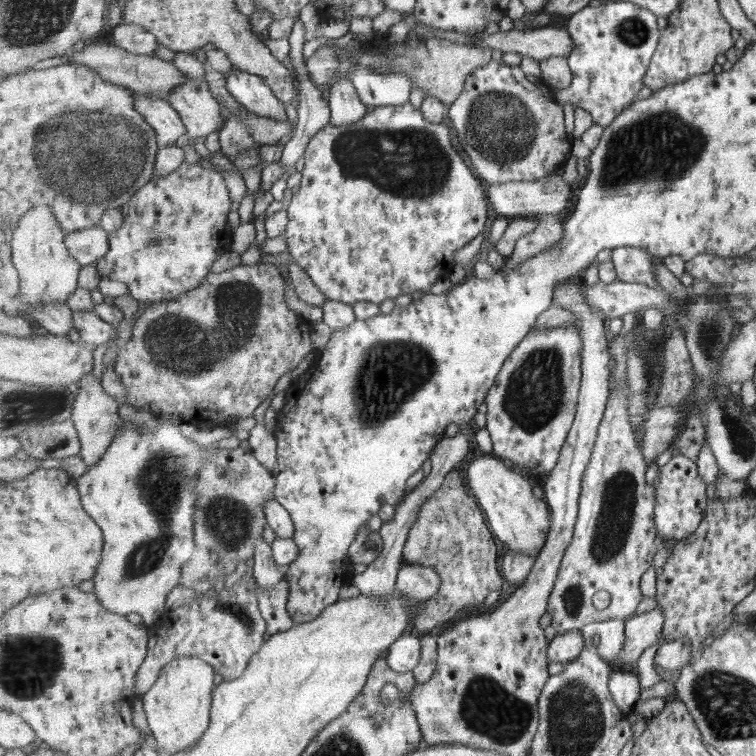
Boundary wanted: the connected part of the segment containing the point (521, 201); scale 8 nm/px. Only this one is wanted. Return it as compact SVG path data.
M552 173L549 177L541 178L537 181L512 181L507 183L489 184L489 200L491 206L500 215L505 215L507 219L514 217L531 217L536 214L552 214L559 216L567 212L567 206L571 202L571 184L559 176Z

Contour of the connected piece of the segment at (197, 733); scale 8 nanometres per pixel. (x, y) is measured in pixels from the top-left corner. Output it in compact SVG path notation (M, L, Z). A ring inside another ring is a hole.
M177 658L175 662L169 663L161 671L157 682L150 687L149 692L142 696L143 708L147 716L150 730L153 732L151 741L159 748L163 748L171 754L180 753L196 745L204 736L212 721L212 702L215 689L216 670L212 664L201 660L201 658Z

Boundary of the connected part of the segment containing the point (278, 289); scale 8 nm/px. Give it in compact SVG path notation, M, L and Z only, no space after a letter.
M257 262L254 265L241 265L229 271L221 273L209 273L204 282L192 291L172 301L152 302L140 318L132 326L132 336L123 349L117 352L115 362L116 374L124 385L127 394L127 403L134 408L150 409L157 413L166 413L181 416L187 422L211 422L225 416L225 424L235 422L237 418L249 418L255 414L255 410L273 396L272 392L277 382L299 368L299 364L307 358L307 354L313 350L312 332L314 325L301 318L285 304L285 280L275 265Z

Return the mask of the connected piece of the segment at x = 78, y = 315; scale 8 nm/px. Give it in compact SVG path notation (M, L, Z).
M95 310L74 311L74 320L82 342L96 347L116 340L116 327L102 320Z

